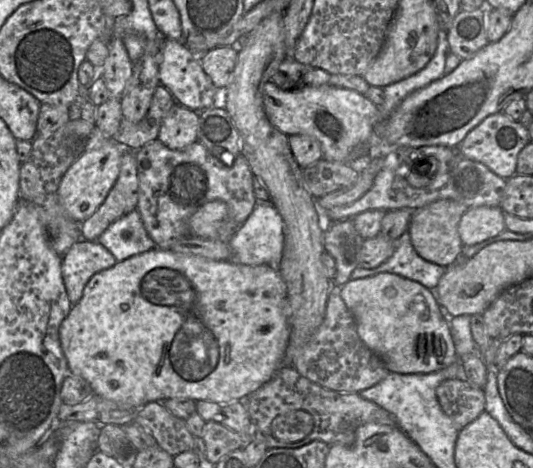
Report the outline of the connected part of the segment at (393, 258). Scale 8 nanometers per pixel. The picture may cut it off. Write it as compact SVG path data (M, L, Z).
M408 230L394 239L393 245L394 252L386 261L373 269L357 267L352 271L350 278L359 279L388 272L416 281L435 292L446 267L419 256L413 247Z

